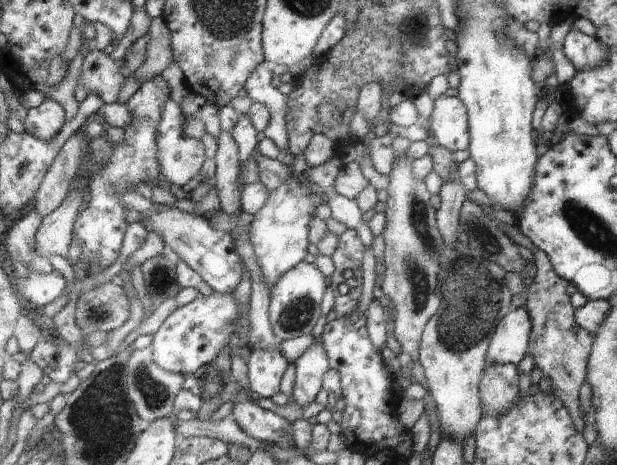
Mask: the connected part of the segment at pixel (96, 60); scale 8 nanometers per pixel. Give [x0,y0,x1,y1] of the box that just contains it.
[82,47,127,105]

